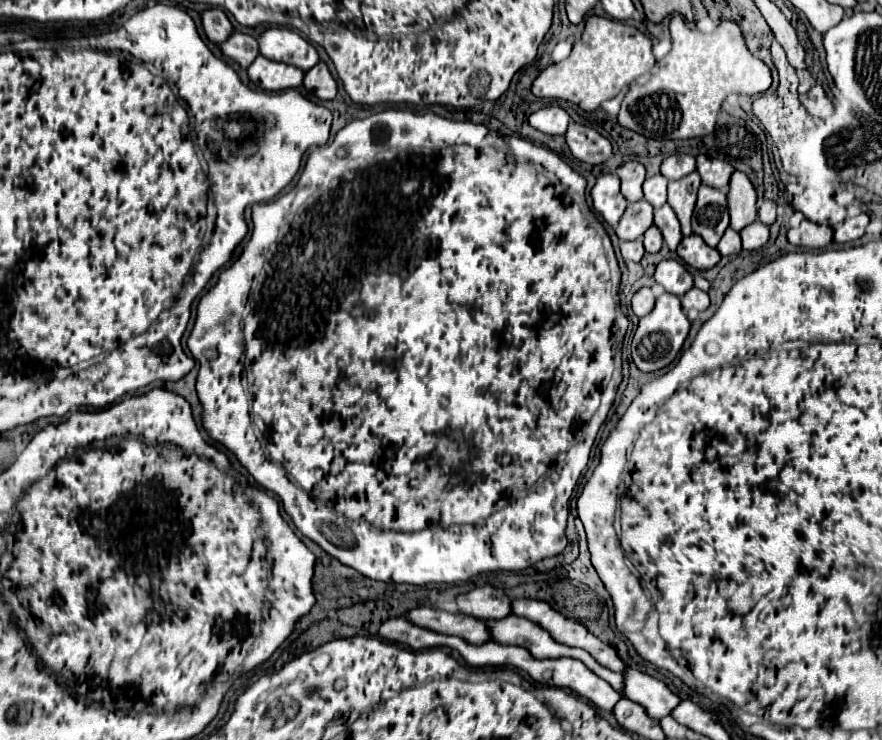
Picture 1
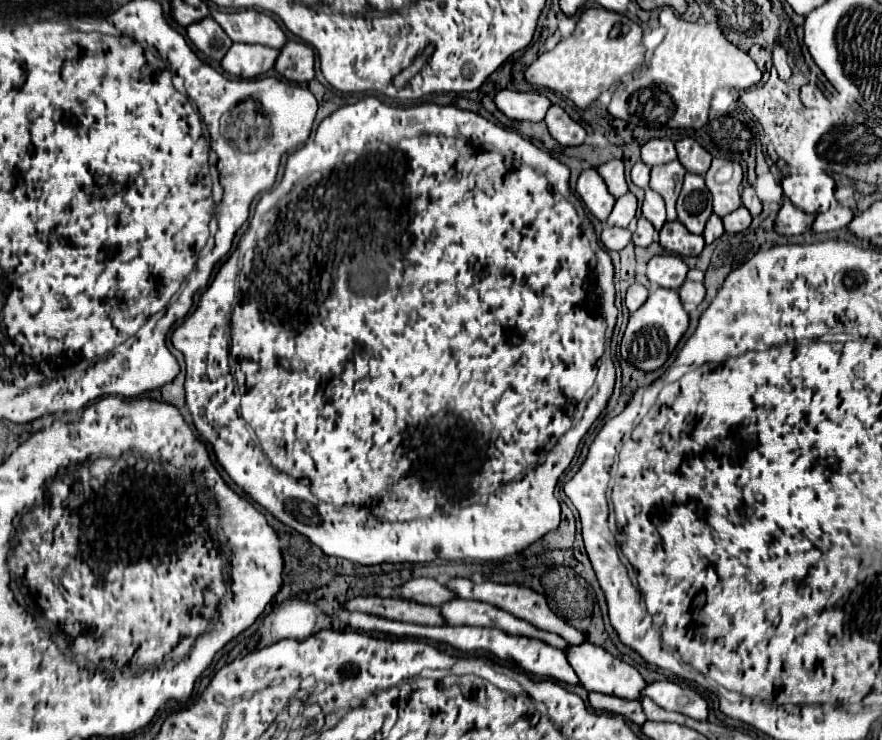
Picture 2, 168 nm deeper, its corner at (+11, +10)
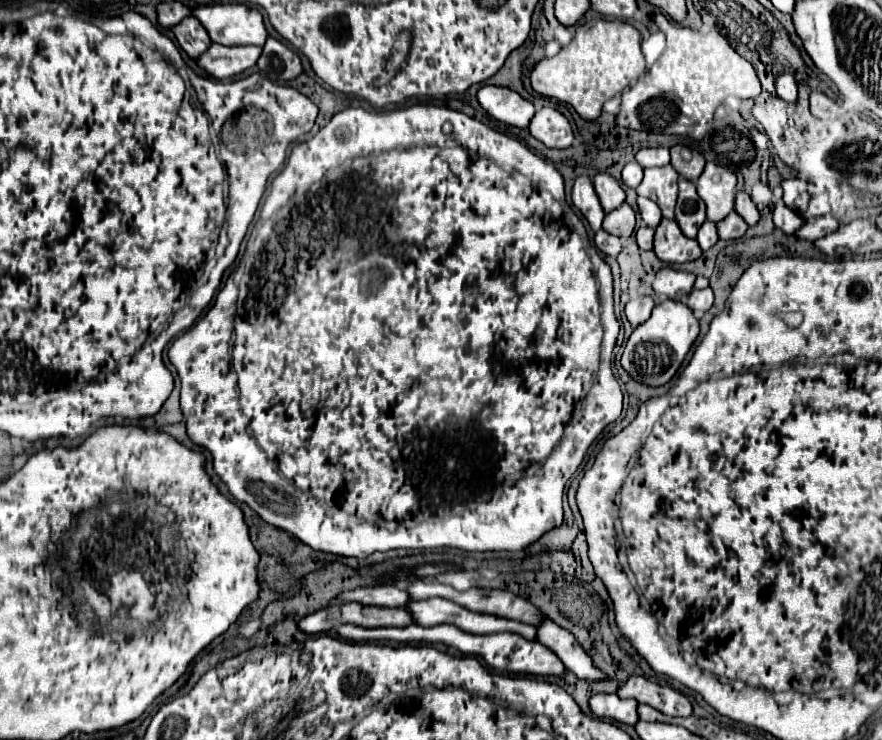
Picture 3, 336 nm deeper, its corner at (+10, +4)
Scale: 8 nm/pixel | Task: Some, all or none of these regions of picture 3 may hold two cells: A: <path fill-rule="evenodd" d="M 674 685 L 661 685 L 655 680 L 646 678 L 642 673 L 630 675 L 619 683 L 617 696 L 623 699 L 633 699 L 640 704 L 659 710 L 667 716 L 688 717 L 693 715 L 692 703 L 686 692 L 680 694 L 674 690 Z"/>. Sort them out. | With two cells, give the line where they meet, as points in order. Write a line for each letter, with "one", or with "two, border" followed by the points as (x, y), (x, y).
A: one

